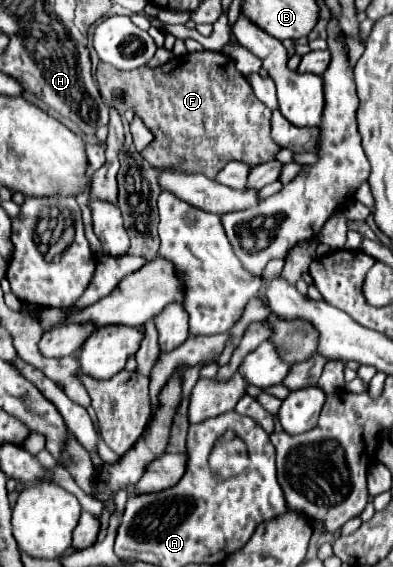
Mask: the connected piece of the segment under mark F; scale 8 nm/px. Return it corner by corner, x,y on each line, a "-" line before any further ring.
203,50
203,52
183,54
179,58
177,56
171,58
163,66
157,66
157,68
139,66
129,72
117,70
105,62
99,62
95,78
99,84
101,98
107,102
107,106
113,106
119,114
125,114
127,110
131,110
149,128
149,132
153,134
153,142
141,152
141,156
155,168
175,166
183,172
205,174
213,180
229,160
253,162
255,166
255,164
273,160
277,150
281,150
271,140
271,134
269,134
271,110
261,100
257,100
245,76
235,68
235,62
221,52

